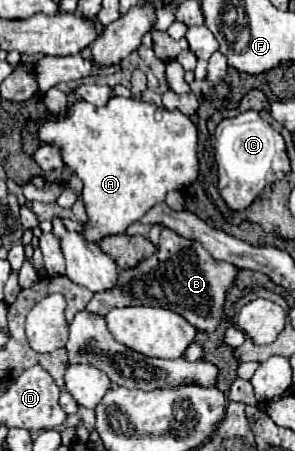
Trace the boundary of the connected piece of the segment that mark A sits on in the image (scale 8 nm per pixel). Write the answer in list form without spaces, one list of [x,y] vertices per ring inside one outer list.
[[[113,96],[107,106],[95,108],[89,102],[75,102],[65,118],[55,118],[39,128],[43,144],[57,144],[63,152],[63,162],[81,178],[81,198],[87,210],[87,222],[83,224],[83,236],[87,242],[99,244],[107,236],[125,234],[127,226],[137,222],[151,206],[165,200],[167,192],[181,192],[197,180],[197,126],[179,110],[159,108],[153,102],[137,98]]]

